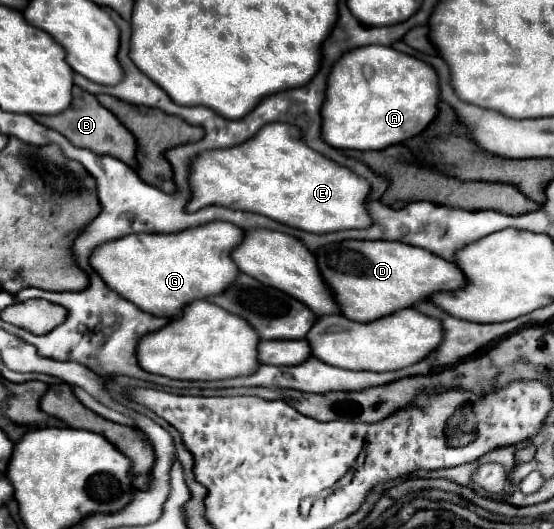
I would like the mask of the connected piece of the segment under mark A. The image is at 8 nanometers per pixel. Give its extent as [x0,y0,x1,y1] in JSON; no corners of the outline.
[322,45,440,149]

